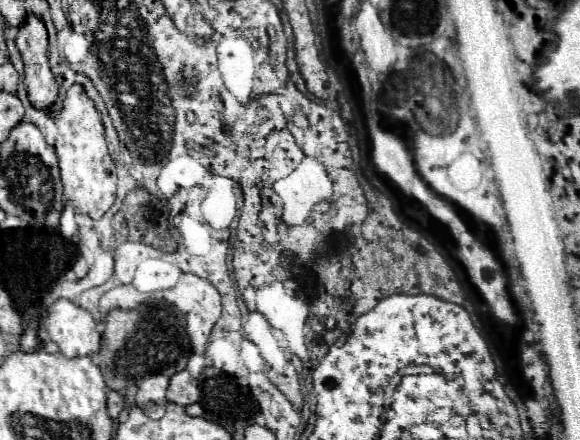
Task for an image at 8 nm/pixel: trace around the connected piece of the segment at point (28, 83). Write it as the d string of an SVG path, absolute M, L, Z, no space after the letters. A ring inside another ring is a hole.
M28 16L18 30L16 48L24 62L24 86L28 100L38 110L50 110L58 96L58 86L48 64L48 34L38 16Z

